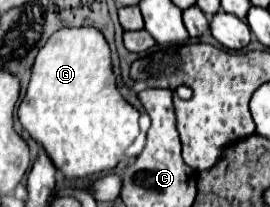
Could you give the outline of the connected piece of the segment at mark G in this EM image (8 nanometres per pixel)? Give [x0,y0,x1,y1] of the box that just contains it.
[18,27,140,179]

